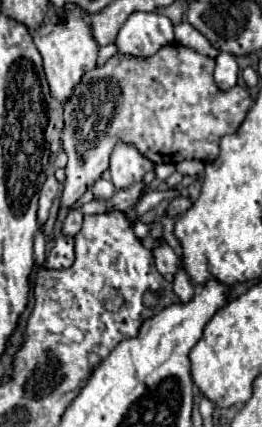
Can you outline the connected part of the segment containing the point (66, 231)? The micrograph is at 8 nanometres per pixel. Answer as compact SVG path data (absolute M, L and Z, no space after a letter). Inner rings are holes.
M71 209L63 221L63 227L61 227L61 235L67 235L67 237L75 237L79 233L83 225L83 215L79 209Z

